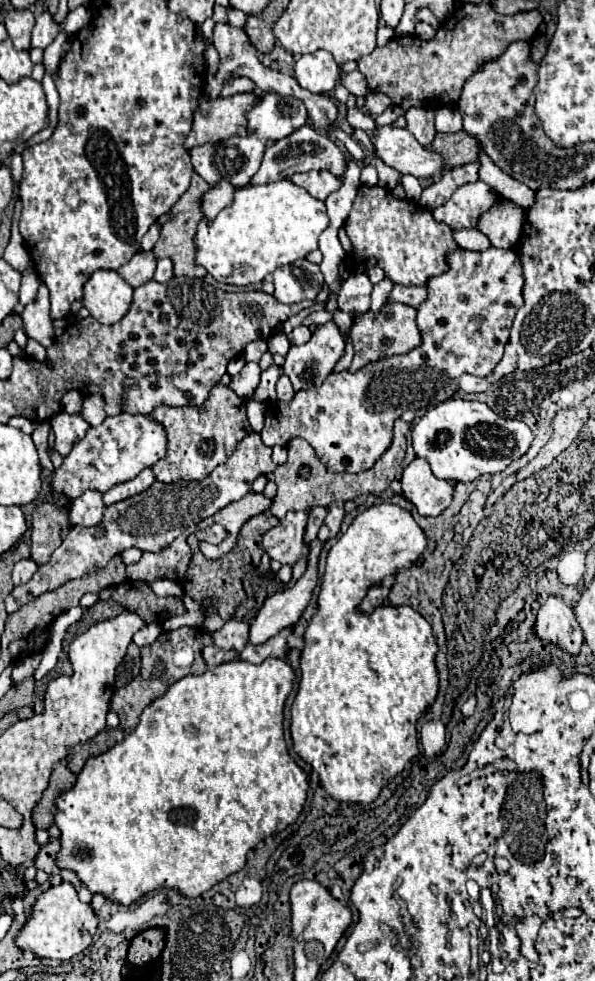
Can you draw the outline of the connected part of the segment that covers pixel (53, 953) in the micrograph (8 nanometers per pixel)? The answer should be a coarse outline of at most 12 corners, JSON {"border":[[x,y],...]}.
{"border":[[69,882],[43,892],[17,946],[69,960],[99,918]]}

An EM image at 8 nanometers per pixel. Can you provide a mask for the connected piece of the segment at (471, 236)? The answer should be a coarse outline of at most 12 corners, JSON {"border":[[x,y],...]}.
{"border":[[475,228],[457,230],[455,240],[465,250],[491,248],[489,238]]}

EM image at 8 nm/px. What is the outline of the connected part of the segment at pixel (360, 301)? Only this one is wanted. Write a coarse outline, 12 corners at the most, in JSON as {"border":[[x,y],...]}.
{"border":[[351,274],[339,292],[339,310],[369,310],[373,284]]}

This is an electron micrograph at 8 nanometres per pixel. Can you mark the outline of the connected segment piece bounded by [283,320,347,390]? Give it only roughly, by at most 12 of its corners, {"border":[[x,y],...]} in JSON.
{"border":[[333,320],[291,346],[283,370],[295,390],[321,386],[345,354]]}

